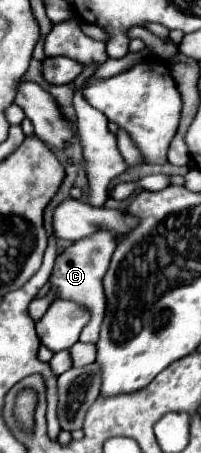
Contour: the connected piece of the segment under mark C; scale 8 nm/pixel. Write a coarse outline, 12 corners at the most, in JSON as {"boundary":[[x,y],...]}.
{"boundary":[[97,228],[55,260],[59,298],[87,306],[79,336],[97,342],[113,234]]}

